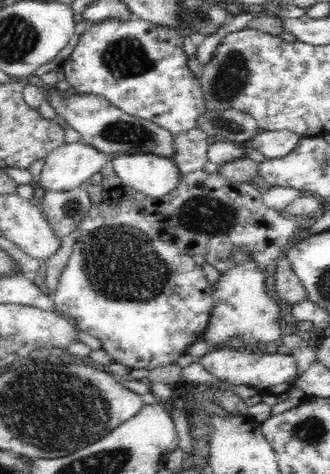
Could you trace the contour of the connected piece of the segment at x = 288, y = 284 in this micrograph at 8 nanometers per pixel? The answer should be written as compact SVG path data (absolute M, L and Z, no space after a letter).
M282 256L278 259L274 275L277 297L284 299L288 304L297 304L308 300L307 290L297 277L295 270L291 268L291 262L287 257Z

